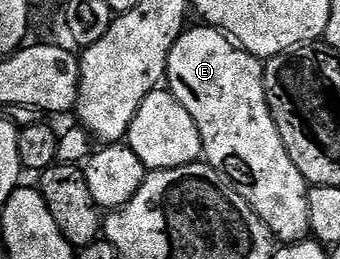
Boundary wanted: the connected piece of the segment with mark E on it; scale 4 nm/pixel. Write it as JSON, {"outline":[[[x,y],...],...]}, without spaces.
{"outline":[[[213,26],[201,27],[187,27],[172,46],[164,77],[168,90],[178,99],[180,106],[192,114],[196,130],[200,130],[205,163],[233,184],[248,206],[252,206],[252,210],[266,223],[271,236],[282,242],[305,241],[310,236],[308,185],[300,170],[296,170],[292,158],[288,158],[284,142],[276,130],[276,122],[268,110],[262,81],[263,61],[231,40],[225,32]]]}

